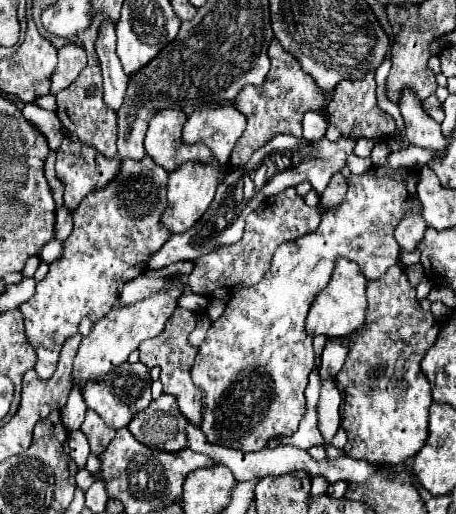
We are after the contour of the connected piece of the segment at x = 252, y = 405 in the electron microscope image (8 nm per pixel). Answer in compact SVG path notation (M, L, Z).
M370 168L362 176L348 176L348 192L340 206L328 210L316 232L304 234L292 242L284 242L272 256L272 266L260 284L242 288L226 304L224 314L212 324L206 340L198 348L192 380L202 390L204 398L212 398L202 408L202 424L206 440L212 444L236 448L242 452L256 452L268 446L270 440L290 438L304 416L304 390L308 386L308 374L314 364L312 336L306 334L304 322L312 300L330 282L336 256L344 256L360 266L368 280L380 278L390 266L398 264L400 246L394 240L394 228L408 210L420 208L416 198L416 172L398 168L390 172L376 172Z

